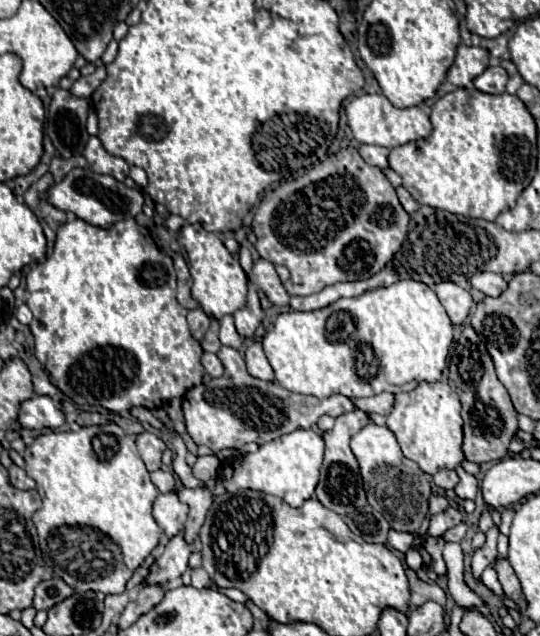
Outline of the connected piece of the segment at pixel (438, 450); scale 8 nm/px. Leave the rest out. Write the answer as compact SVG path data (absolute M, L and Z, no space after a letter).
M420 383L410 393L398 393L388 419L388 429L396 435L402 453L418 467L434 475L436 469L456 469L464 461L462 453L462 417L460 401L448 383Z

